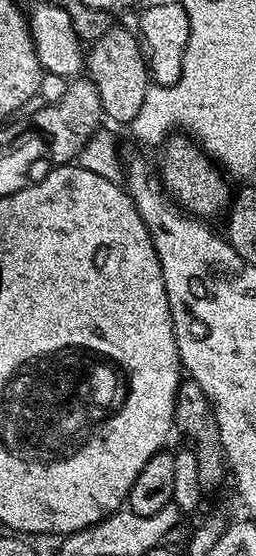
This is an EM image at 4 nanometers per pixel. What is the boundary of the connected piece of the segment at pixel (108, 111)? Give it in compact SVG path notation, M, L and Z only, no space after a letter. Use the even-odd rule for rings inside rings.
M111 25L90 44L86 54L86 70L99 91L104 116L117 123L132 124L143 107L144 96L151 84L148 60L136 32Z

